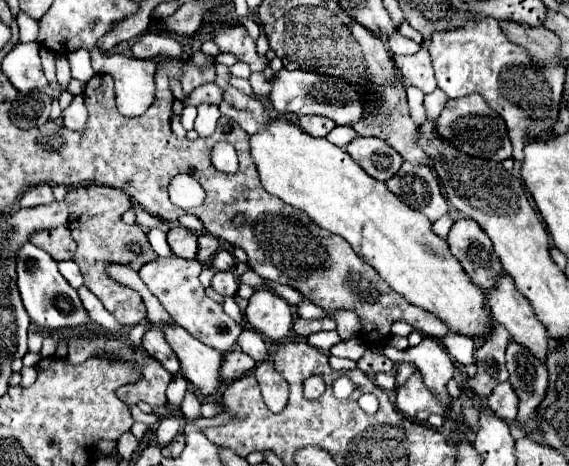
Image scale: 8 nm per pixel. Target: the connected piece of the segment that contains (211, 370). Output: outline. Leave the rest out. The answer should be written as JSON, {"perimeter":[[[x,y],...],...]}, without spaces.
{"perimeter":[[[174,322],[152,326],[160,326],[160,330],[164,332],[166,342],[180,360],[180,368],[186,380],[190,380],[206,396],[214,394],[220,384],[218,370],[222,354],[218,350],[212,350],[210,346],[204,346],[200,340],[192,338],[192,334],[188,334],[182,326],[176,326]]]}

